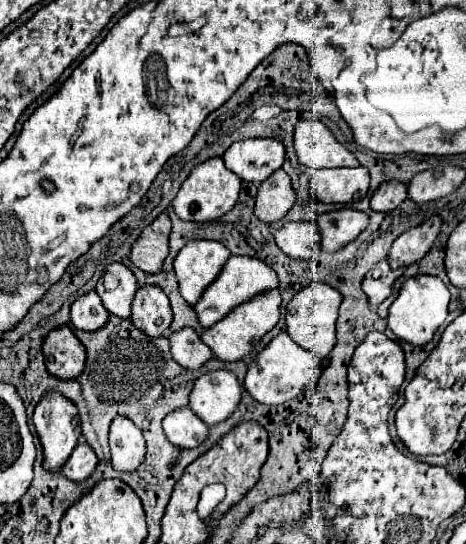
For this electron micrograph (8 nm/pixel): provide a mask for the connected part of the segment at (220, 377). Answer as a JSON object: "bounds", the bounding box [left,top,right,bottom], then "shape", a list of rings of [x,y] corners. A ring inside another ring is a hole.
{"bounds":[188,370,240,426],"shape":[[[230,370],[206,372],[194,380],[188,406],[208,426],[226,420],[240,402],[240,384]]]}

